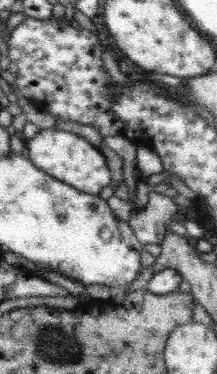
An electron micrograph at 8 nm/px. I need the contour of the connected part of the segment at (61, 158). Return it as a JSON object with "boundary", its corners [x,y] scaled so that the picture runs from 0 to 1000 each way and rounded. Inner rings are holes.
{"boundary":[[[263,342],[194,345],[147,372],[115,374],[111,412],[171,452],[382,516],[456,521],[475,500],[525,495],[488,420],[369,361]]]}

